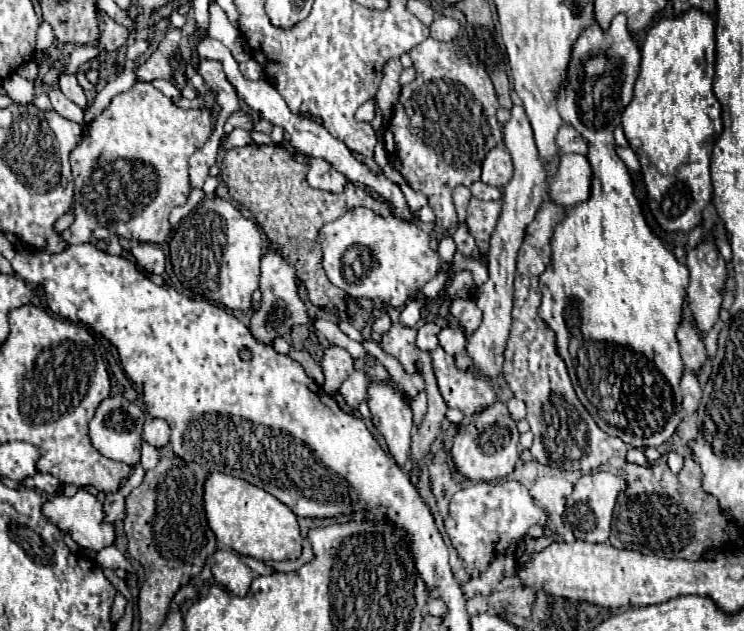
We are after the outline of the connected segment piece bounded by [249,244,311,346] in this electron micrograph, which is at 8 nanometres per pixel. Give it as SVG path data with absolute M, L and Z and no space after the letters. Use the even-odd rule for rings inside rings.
M273 244L269 246L267 254L261 258L261 286L259 286L259 290L263 292L261 308L259 308L259 312L255 312L251 316L251 322L249 322L249 330L257 338L257 342L271 346L275 338L285 336L295 324L311 324L309 312L297 292L295 268L289 266L281 258L281 252Z

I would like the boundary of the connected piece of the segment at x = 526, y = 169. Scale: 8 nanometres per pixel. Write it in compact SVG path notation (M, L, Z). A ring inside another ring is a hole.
M515 92L511 94L513 98L513 108L511 108L511 118L503 124L503 140L505 146L513 158L513 168L515 174L511 178L511 182L505 186L505 194L503 194L503 212L497 224L495 234L491 236L491 248L489 248L489 280L477 288L475 300L477 306L483 310L483 322L481 326L467 338L467 354L473 362L473 368L477 374L487 376L491 380L495 380L501 374L503 368L503 352L507 346L507 338L509 338L509 330L511 330L511 302L513 302L513 278L515 278L515 262L517 262L517 252L521 246L521 240L525 236L525 228L529 222L533 222L539 206L543 204L545 198L545 180L547 180L547 172L539 160L537 154L537 146L533 140L533 130L531 124L525 116L525 110L519 102L519 98L515 96Z

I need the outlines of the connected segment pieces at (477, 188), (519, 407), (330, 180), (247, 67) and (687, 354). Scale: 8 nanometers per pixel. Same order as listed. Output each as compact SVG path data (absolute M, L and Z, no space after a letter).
M481 180L471 184L471 194L473 194L475 198L479 198L479 200L499 200L499 198L501 198L501 190L499 190L499 188L487 186L487 184L483 184Z
M511 398L511 400L507 402L507 410L509 410L509 416L511 416L513 420L525 418L525 404L523 404L521 400L517 400L517 398Z
M311 158L307 182L313 188L339 194L339 192L345 190L345 186L347 186L349 180L341 172L337 172L327 160L323 160L323 158Z
M251 58L249 62L239 64L239 70L241 70L241 74L243 74L245 78L249 78L249 80L261 80L261 78L263 78L263 68L261 68L261 64L259 64L255 58Z
M683 320L681 328L677 332L677 338L681 344L681 358L685 362L685 368L689 372L697 374L707 360L707 350L705 350L705 344L703 344L697 328L691 322Z

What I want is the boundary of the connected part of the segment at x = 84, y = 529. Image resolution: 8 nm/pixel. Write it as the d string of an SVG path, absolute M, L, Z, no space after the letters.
M83 488L71 498L67 498L63 494L57 494L57 496L49 498L45 502L45 506L41 506L41 514L45 514L47 522L53 522L53 526L57 526L63 534L69 534L81 548L99 552L105 546L111 546L115 542L113 526L109 526L103 520L103 506L101 506L101 502L95 496L91 496L89 492L85 492Z

